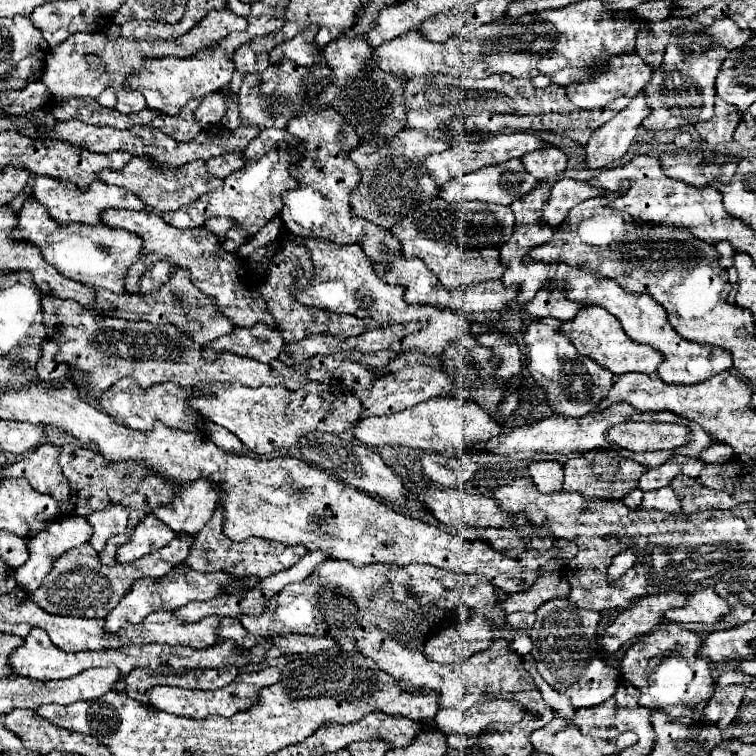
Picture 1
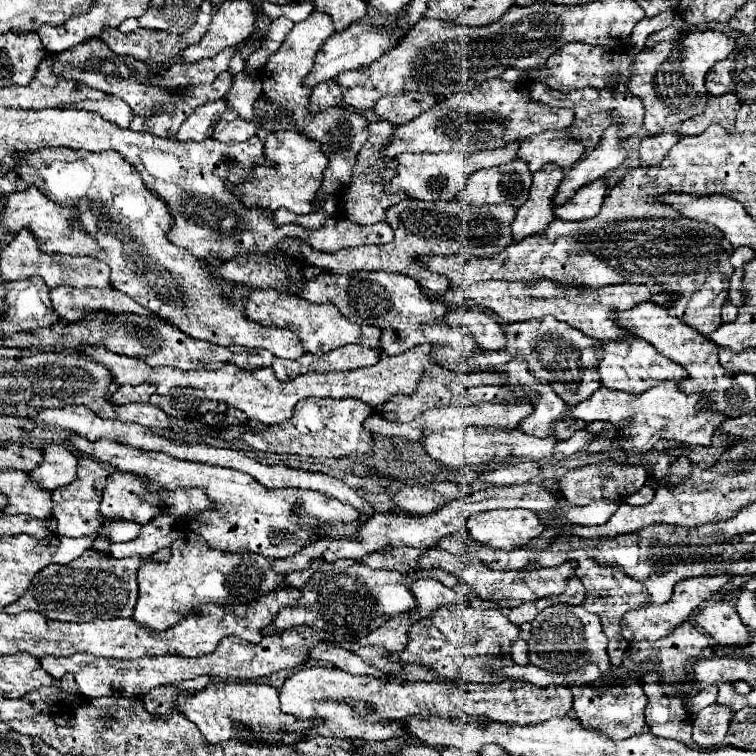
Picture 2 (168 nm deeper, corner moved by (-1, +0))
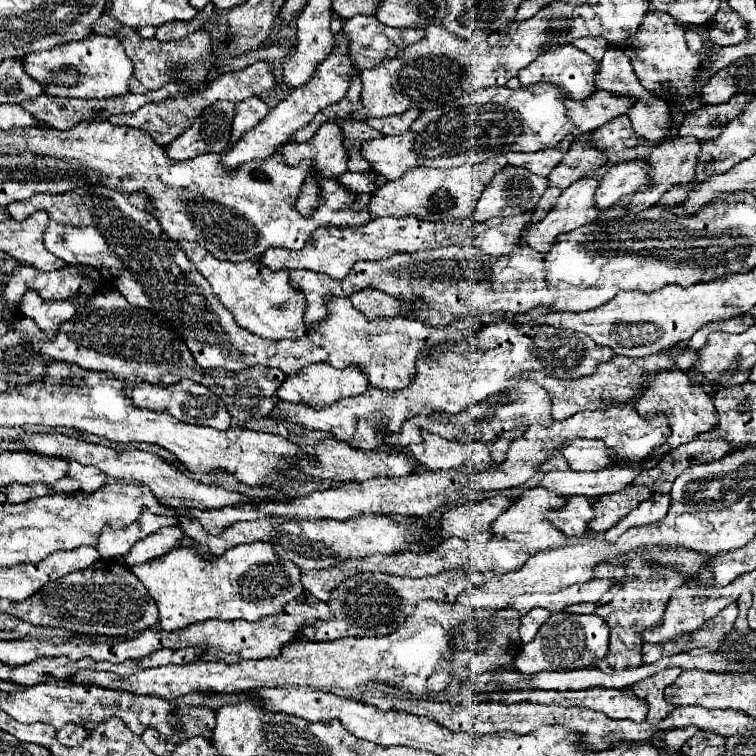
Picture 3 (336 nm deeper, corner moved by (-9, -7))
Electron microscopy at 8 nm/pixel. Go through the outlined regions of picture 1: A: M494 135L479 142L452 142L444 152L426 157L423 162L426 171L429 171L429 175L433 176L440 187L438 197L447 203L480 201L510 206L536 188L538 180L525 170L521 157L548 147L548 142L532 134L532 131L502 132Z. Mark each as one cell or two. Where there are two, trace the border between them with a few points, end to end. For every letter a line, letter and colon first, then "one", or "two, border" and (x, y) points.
A: two, border (520, 159), (512, 157), (501, 163), (456, 175), (440, 187)

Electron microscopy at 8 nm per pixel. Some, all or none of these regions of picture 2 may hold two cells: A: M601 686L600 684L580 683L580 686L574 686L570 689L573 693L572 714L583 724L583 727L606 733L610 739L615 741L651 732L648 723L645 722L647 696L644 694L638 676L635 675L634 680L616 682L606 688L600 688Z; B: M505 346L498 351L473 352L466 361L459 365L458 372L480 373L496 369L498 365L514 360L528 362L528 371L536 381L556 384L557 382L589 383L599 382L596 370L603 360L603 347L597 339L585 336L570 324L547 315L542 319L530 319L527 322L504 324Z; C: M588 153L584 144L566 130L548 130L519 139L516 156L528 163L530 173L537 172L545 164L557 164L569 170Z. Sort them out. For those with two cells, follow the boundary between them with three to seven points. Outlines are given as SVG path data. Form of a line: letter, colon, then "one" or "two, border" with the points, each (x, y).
A: one
B: one
C: one

